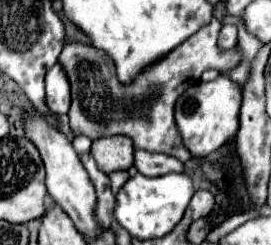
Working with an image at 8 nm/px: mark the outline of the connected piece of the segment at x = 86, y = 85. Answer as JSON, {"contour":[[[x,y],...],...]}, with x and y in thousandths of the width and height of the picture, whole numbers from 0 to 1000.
{"contour":[[[801,73],[779,82],[779,98],[749,106],[720,147],[705,147],[690,171],[668,180],[668,196],[646,196],[631,229],[609,229],[498,343],[498,359],[454,359],[439,327],[424,327],[424,269],[380,212],[351,212],[328,180],[240,180],[218,245],[240,261],[247,310],[262,327],[262,449],[255,449],[255,506],[269,547],[314,547],[336,571],[410,547],[469,547],[498,604],[528,604],[550,620],[601,620],[624,637],[646,637],[668,661],[690,661],[705,645],[697,612],[675,588],[675,563],[646,514],[646,416],[661,384],[697,343],[734,335],[742,302],[771,278],[793,278],[808,294],[845,294],[882,261],[889,212],[875,196],[852,204],[808,204],[801,196],[801,122],[815,122],[815,90]]]}

